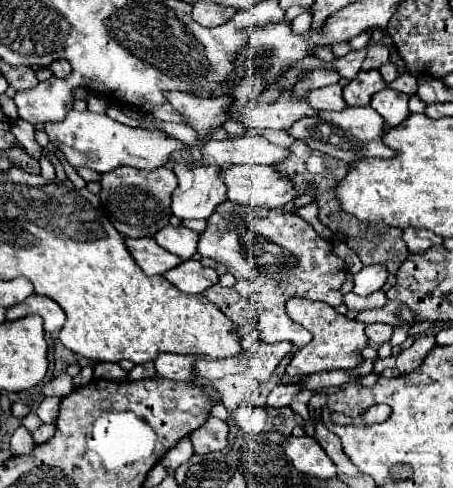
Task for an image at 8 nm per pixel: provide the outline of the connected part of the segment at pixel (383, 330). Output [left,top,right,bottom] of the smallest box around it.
[366,323,392,345]

